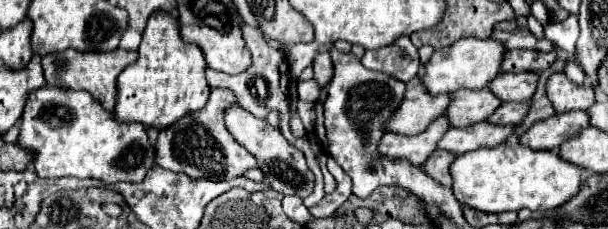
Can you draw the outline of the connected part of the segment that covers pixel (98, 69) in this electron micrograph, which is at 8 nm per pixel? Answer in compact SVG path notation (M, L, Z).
M66 49L64 53L52 53L42 57L42 69L48 85L88 91L92 97L96 97L96 101L100 101L100 105L106 111L112 111L116 103L116 77L126 65L134 63L136 59L138 59L138 53L126 51L126 49L114 49L108 53L96 53L96 51L80 53L76 49Z

